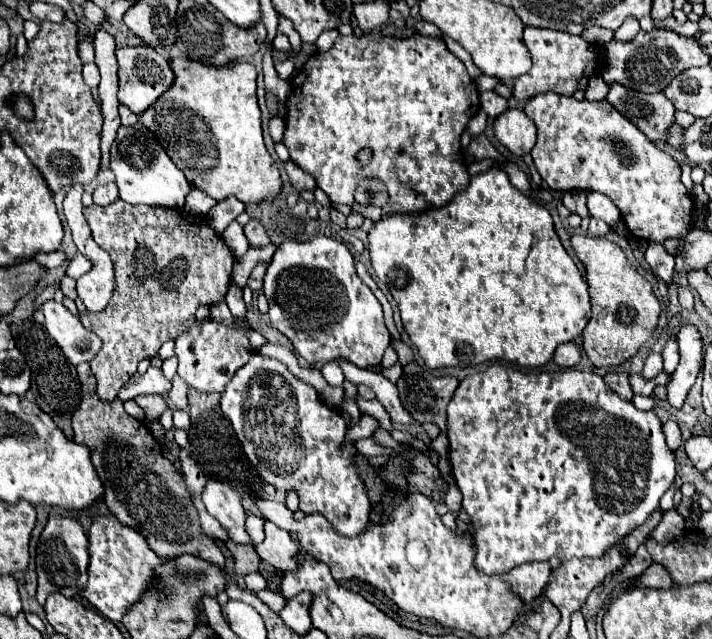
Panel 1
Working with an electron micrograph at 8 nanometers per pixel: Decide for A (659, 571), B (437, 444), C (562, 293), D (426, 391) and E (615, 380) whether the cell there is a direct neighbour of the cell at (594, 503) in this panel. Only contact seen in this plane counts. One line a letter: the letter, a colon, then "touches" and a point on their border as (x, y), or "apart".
A: apart
B: touches (448, 443)
C: touches (514, 366)
D: touches (448, 404)
E: touches (613, 390)

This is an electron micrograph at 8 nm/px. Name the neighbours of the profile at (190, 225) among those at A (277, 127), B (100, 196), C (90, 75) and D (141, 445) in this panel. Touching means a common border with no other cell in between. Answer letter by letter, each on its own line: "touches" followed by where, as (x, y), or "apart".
A: apart
B: touches (107, 204)
C: apart
D: touches (96, 386)

